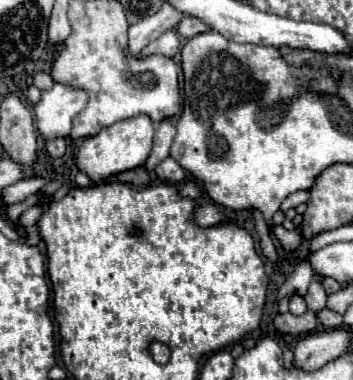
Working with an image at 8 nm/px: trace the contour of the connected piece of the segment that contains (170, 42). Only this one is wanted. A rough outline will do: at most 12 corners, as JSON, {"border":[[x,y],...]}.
{"border":[[165,31],[147,43],[137,57],[179,53],[177,31]]}

